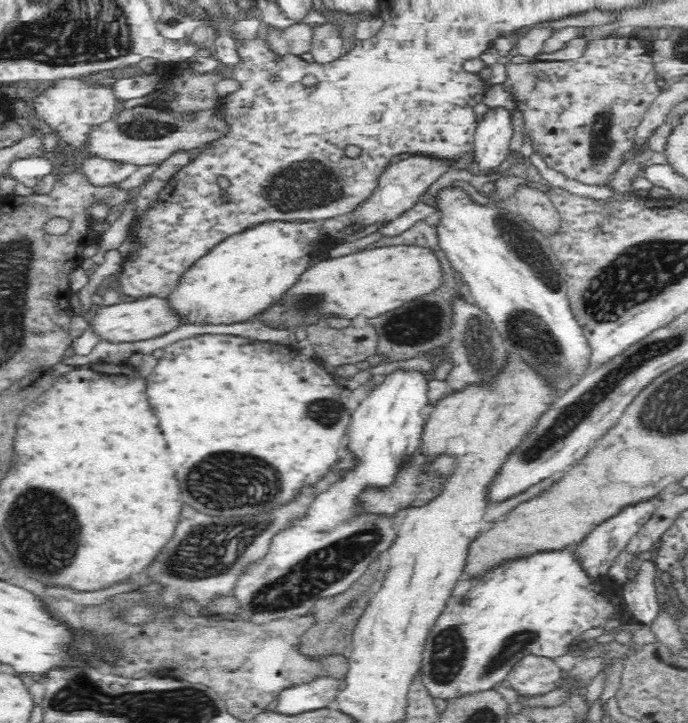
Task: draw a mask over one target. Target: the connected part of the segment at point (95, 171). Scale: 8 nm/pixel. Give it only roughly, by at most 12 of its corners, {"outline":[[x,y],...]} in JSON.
{"outline":[[90,157],[81,173],[92,185],[127,181],[139,166]]}

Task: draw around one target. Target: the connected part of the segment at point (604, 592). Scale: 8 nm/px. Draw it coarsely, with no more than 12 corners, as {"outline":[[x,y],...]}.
{"outline":[[572,548],[462,577],[418,672],[448,702],[569,652],[610,584]]}

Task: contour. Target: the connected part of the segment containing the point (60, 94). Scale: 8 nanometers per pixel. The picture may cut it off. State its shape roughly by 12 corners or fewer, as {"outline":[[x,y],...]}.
{"outline":[[60,80],[33,98],[35,116],[74,148],[108,122],[110,84]]}

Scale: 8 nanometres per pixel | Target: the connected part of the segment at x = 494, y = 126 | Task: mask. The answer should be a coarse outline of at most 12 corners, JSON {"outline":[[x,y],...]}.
{"outline":[[489,108],[477,122],[473,156],[485,172],[510,154],[508,108]]}

